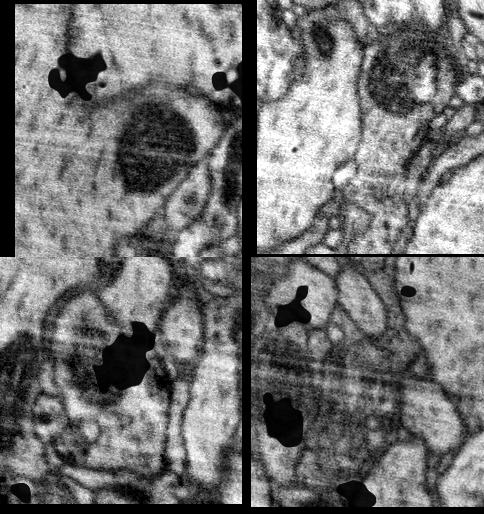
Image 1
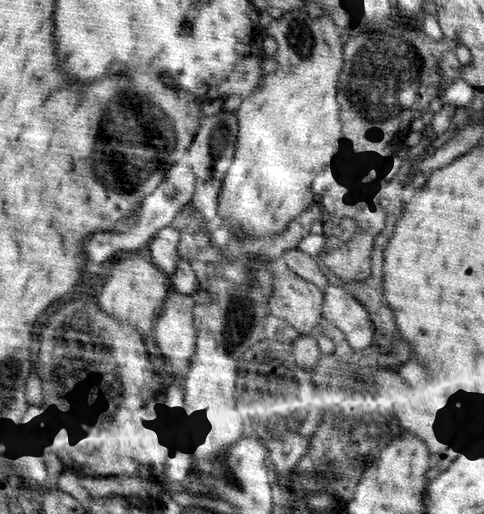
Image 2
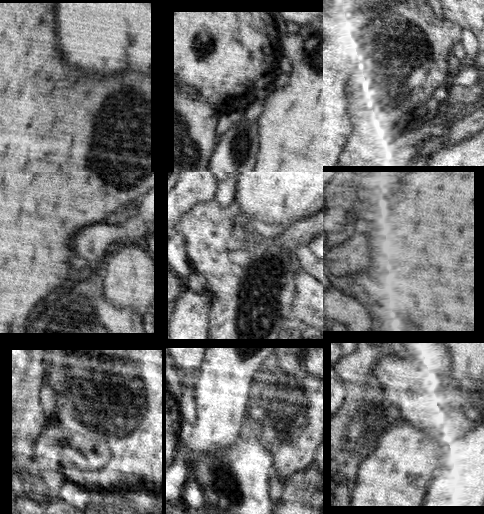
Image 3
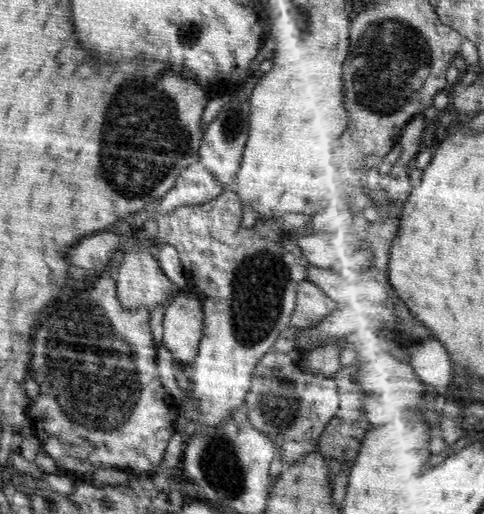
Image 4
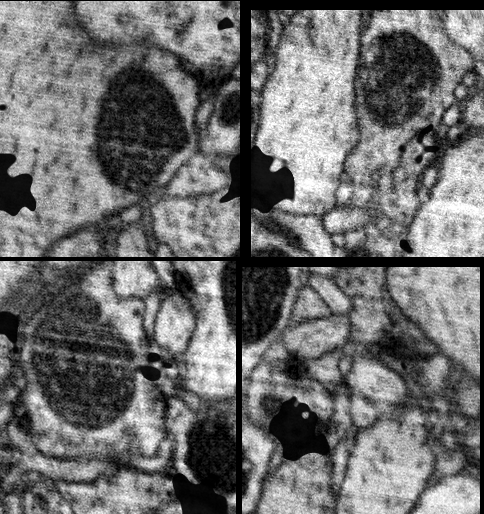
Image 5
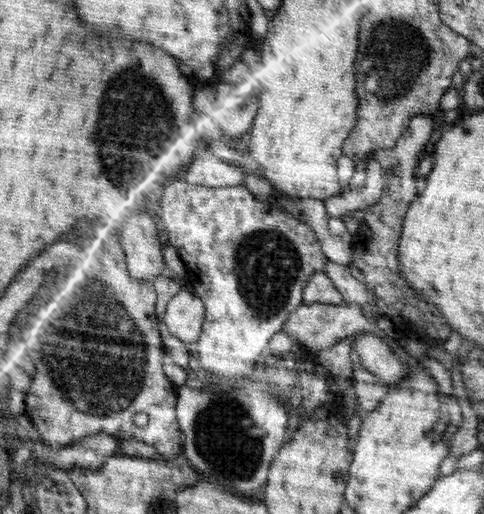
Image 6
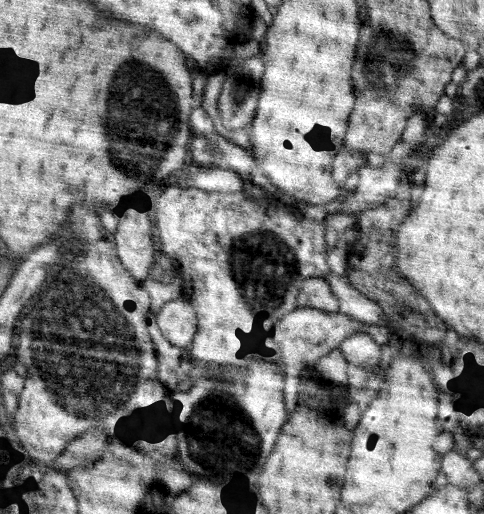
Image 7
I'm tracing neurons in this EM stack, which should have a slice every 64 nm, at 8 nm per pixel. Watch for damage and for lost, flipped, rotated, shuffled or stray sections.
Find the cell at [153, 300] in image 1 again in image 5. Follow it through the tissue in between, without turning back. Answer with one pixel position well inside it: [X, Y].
[134, 277]

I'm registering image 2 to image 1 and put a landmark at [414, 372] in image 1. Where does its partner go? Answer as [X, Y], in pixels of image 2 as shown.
[400, 382]

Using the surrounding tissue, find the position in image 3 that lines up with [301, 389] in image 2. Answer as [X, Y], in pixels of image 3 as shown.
[312, 396]

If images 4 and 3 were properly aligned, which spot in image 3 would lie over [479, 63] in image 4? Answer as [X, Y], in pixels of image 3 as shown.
[480, 57]

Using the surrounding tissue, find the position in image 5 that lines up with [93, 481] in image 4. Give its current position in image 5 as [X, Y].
[85, 479]

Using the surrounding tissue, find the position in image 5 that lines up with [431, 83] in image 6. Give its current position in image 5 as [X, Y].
[433, 97]

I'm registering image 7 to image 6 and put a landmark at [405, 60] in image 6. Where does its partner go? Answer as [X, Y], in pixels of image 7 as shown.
[399, 65]

